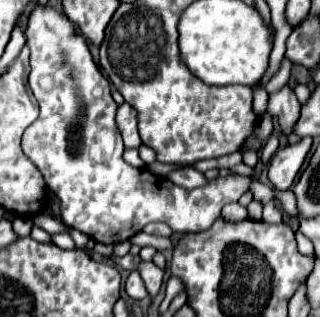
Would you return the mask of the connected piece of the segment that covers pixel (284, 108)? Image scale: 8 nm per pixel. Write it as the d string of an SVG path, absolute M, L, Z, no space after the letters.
M285 84L281 90L269 94L267 112L271 116L277 116L285 136L289 136L293 132L293 124L299 118L299 100L297 100L297 96L289 84Z

